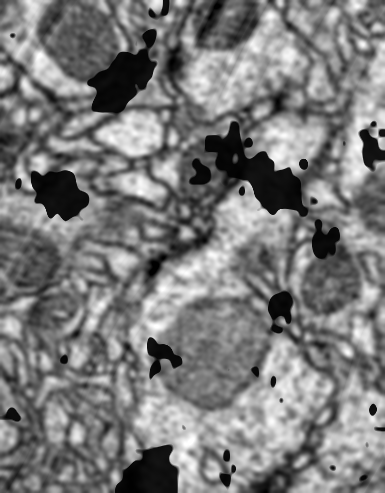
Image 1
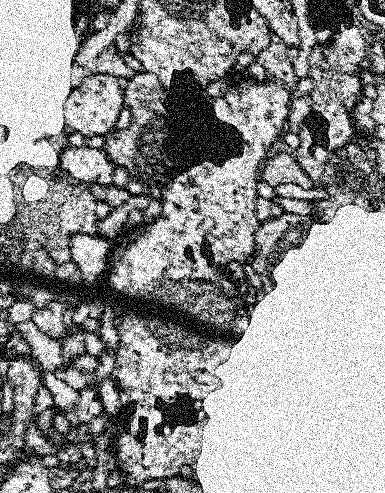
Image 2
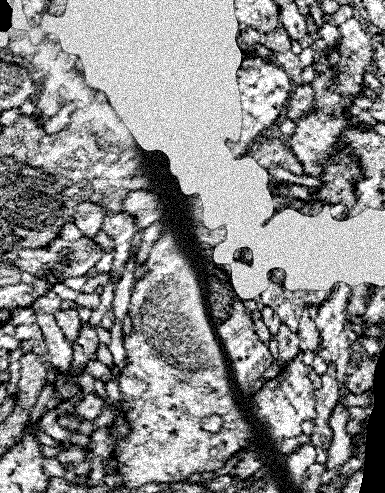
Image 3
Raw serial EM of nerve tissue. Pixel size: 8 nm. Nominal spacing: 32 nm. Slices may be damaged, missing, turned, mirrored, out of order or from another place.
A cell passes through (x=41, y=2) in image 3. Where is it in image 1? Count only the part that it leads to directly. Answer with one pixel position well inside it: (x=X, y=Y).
(x=4, y=77)

